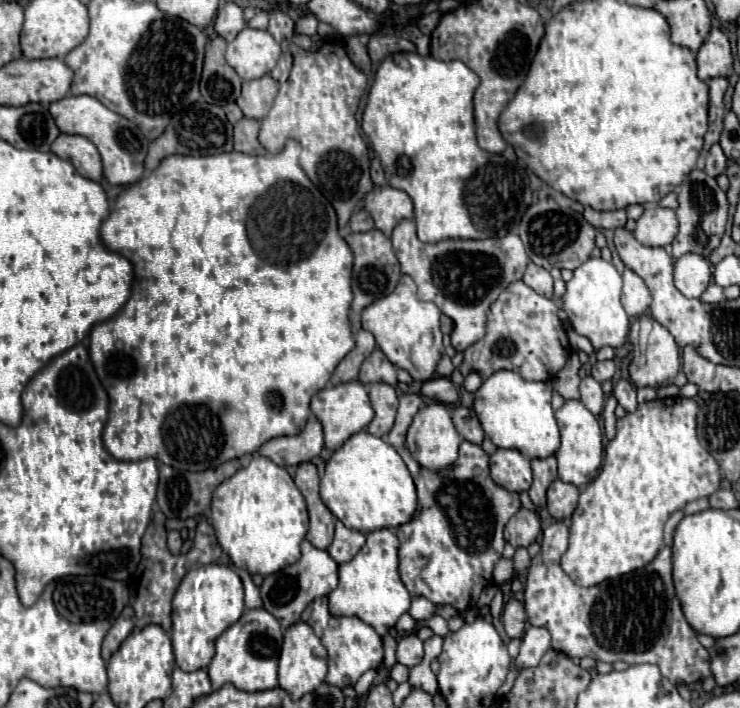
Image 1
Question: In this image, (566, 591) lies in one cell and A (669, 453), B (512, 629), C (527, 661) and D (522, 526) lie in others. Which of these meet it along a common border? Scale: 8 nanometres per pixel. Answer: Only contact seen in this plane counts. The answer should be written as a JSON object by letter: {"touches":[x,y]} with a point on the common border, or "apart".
{"A":{"touches":[604,580]},"B":{"touches":[524,611]},"C":{"touches":[545,628]},"D":{"touches":[541,533]}}

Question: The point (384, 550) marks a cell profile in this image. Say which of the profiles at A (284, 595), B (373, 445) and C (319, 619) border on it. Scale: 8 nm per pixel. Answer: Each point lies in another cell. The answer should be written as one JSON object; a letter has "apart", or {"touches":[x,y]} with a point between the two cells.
{"A":{"touches":[338,580]},"B":{"touches":[381,528]},"C":{"touches":[352,616]}}

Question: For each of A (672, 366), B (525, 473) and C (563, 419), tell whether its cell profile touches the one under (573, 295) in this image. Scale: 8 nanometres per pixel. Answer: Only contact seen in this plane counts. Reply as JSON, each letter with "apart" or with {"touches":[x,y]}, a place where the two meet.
{"A":{"touches":[628,330]},"B":"apart","C":"apart"}

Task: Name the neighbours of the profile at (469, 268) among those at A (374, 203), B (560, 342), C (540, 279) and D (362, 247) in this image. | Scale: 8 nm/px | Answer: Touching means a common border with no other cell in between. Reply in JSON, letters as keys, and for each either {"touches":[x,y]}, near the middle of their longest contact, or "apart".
{"A":{"touches":[398,222]},"B":{"touches":[487,311]},"C":{"touches":[524,270]},"D":{"touches":[396,256]}}

